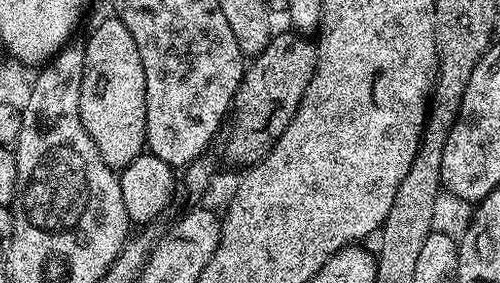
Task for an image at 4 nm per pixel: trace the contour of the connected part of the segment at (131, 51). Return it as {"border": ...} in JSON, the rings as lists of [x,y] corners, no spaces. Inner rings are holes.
{"border":[[[108,16],[89,34],[89,39],[84,39],[85,47],[85,67],[83,68],[83,84],[79,88],[79,116],[83,120],[83,128],[87,128],[87,134],[91,136],[91,140],[95,140],[95,148],[99,148],[99,156],[103,156],[103,160],[114,168],[124,168],[127,164],[131,164],[131,160],[135,160],[146,149],[145,141],[145,117],[147,116],[147,104],[145,103],[145,77],[143,76],[143,60],[139,60],[139,48],[135,44],[131,32],[127,32],[127,24],[123,24],[120,18],[116,16]]]}

